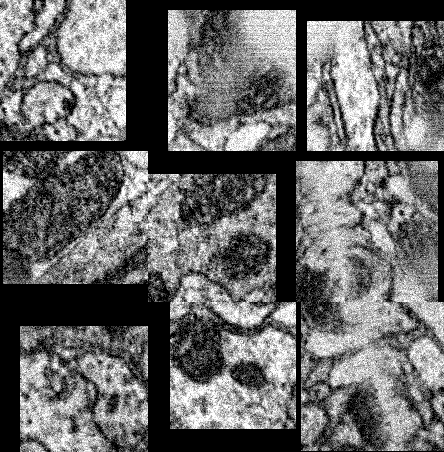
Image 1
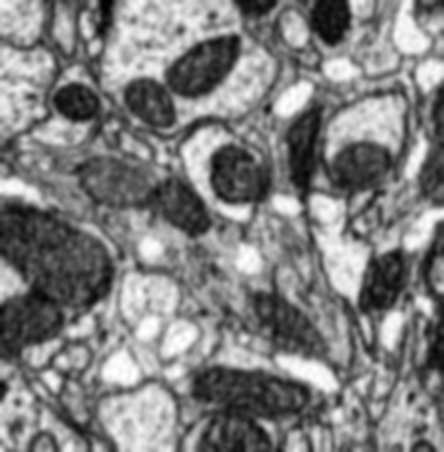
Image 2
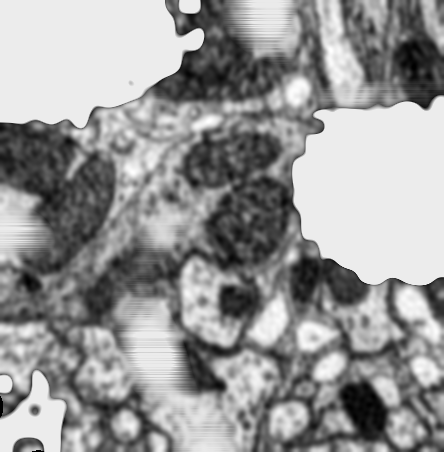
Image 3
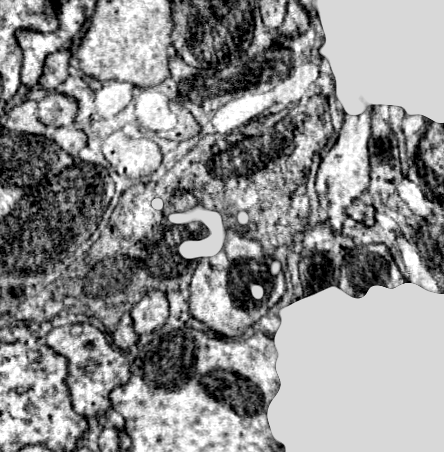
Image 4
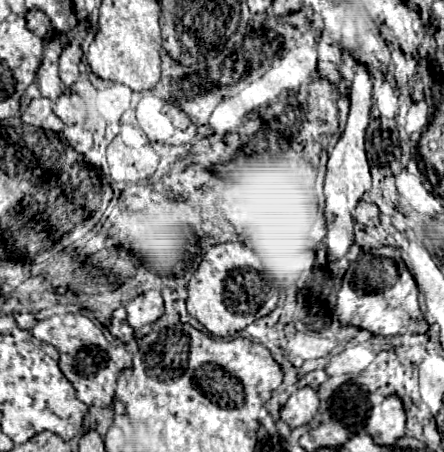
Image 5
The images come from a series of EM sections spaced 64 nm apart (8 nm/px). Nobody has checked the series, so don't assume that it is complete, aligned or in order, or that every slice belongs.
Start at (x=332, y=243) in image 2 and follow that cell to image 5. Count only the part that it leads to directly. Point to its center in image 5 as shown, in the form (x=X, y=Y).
(x=348, y=177)

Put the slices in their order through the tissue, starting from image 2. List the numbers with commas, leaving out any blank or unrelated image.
2, 5, 4, 1, 3

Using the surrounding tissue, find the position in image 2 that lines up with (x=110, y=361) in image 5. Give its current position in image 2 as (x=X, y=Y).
(x=95, y=101)

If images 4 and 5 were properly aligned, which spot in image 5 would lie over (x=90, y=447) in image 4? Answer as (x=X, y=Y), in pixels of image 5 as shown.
(x=97, y=437)

